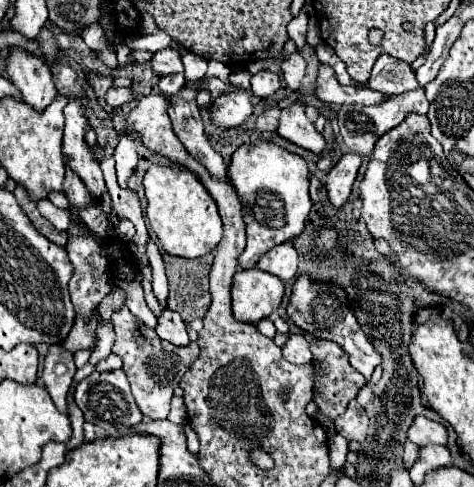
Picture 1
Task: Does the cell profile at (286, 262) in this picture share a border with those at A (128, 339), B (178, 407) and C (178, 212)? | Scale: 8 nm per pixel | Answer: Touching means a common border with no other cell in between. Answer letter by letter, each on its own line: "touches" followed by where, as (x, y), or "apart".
A: apart
B: apart
C: apart

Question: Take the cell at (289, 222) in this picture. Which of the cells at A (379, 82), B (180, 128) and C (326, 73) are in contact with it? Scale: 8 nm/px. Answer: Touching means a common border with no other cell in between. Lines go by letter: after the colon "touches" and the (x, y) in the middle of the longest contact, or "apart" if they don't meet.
A: apart
B: touches (228, 175)
C: apart

